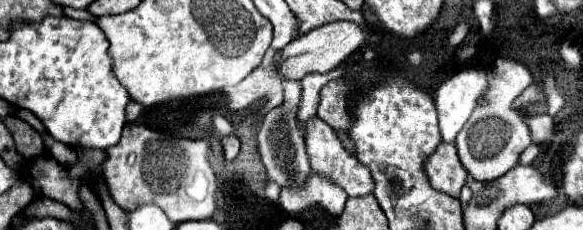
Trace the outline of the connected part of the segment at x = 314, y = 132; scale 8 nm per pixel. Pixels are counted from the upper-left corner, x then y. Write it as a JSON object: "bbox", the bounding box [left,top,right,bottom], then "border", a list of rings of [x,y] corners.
{"bbox":[304,116,374,196],"border":[[[316,116],[310,118],[306,122],[304,140],[306,140],[306,148],[308,148],[308,156],[310,156],[310,164],[312,164],[314,172],[334,180],[340,188],[344,188],[344,192],[348,196],[368,196],[374,192],[374,180],[372,180],[372,174],[368,172],[368,168],[342,146],[338,134],[326,122],[320,122],[320,118],[316,118]]]}

